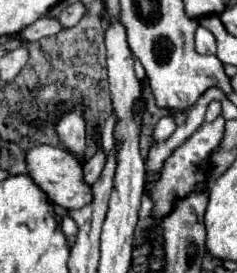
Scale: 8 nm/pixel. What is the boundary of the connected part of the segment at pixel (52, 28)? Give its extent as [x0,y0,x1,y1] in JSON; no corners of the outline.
[16,16,62,42]

